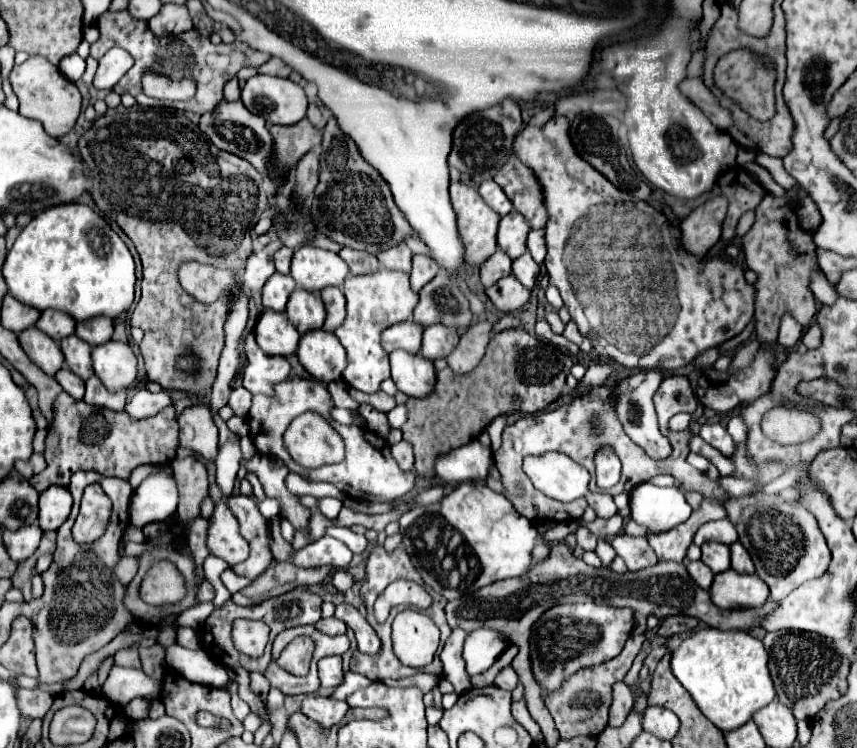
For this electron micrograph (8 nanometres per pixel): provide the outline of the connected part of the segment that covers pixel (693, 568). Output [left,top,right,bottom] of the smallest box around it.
[686,561,714,589]

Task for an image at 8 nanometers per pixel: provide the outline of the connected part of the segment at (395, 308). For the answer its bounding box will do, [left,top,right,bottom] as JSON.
[334,269,418,393]

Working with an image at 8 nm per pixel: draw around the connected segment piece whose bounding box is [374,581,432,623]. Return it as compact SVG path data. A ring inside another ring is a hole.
M394 581L390 587L384 589L382 595L378 595L374 603L374 617L378 623L384 623L390 609L396 605L412 605L420 611L428 609L432 603L432 597L426 593L426 589L414 581Z

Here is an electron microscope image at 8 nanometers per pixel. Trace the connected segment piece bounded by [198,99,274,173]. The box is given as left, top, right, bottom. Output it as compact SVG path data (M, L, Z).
M222 99L216 109L212 113L204 113L200 117L200 123L198 123L200 131L222 151L230 151L246 161L250 161L260 173L266 173L266 163L270 159L270 153L272 153L272 137L266 129L266 123L262 117L250 113L242 101L226 101Z

